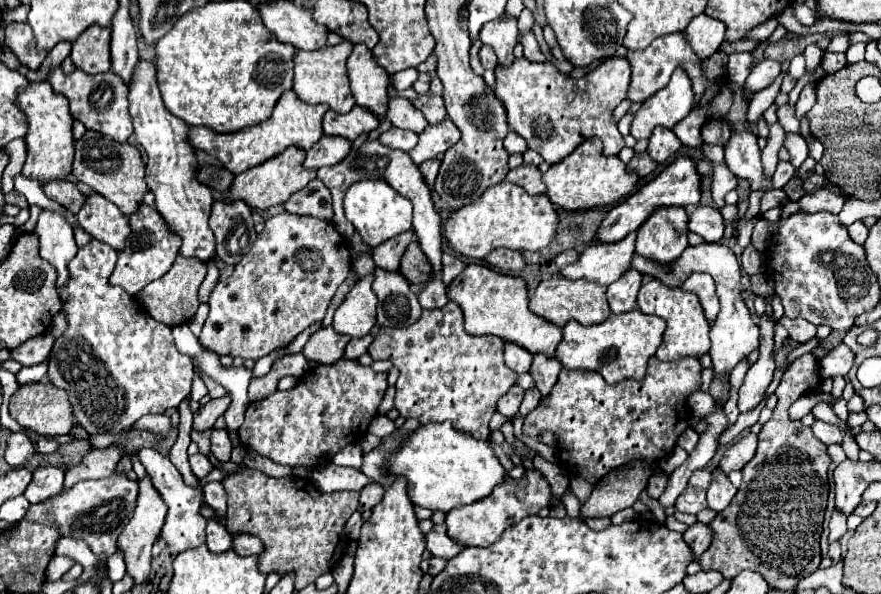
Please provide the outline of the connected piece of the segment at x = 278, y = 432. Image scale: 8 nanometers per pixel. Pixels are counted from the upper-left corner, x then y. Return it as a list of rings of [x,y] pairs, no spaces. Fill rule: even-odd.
[[[343,358],[333,366],[315,366],[299,378],[295,388],[287,392],[277,390],[265,400],[249,402],[245,422],[239,428],[239,440],[245,448],[277,464],[317,468],[367,434],[367,426],[377,416],[385,390],[387,374],[361,366],[357,360]]]

